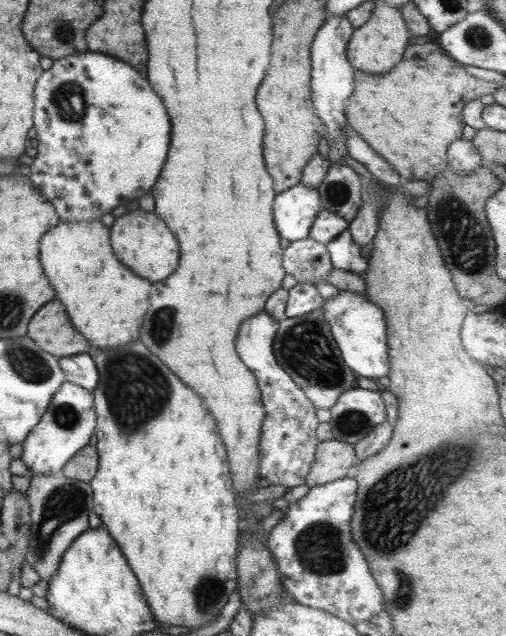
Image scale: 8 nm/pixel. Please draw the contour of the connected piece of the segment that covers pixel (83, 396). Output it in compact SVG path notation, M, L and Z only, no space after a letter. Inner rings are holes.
M64 380L54 392L38 423L28 431L24 441L21 441L22 454L19 459L28 467L28 475L31 477L55 475L61 472L64 464L78 450L87 445L94 431L95 411L92 393Z

